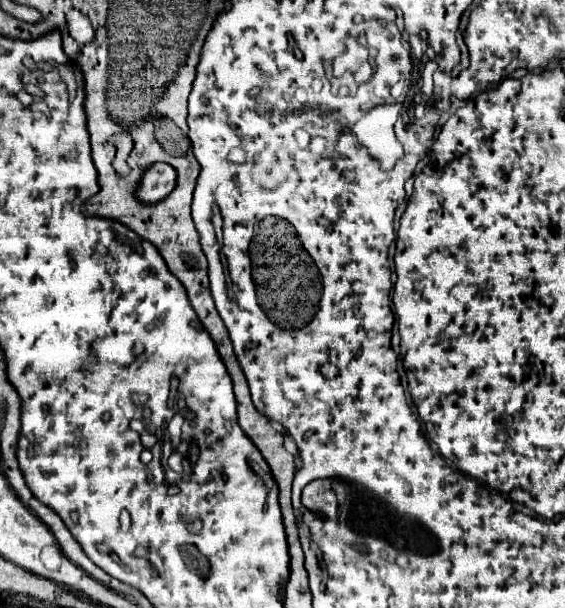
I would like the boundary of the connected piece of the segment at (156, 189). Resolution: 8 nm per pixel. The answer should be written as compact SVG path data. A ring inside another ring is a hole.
M154 162L148 166L138 182L136 196L146 204L154 204L164 200L176 186L176 170L170 164L164 162Z

